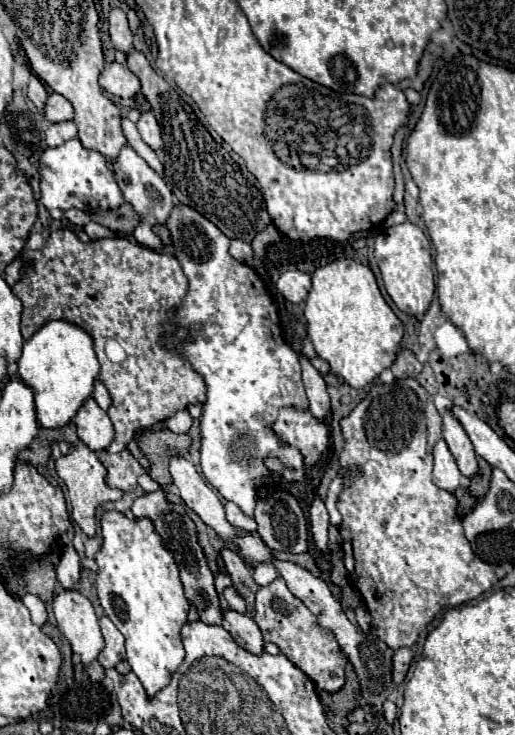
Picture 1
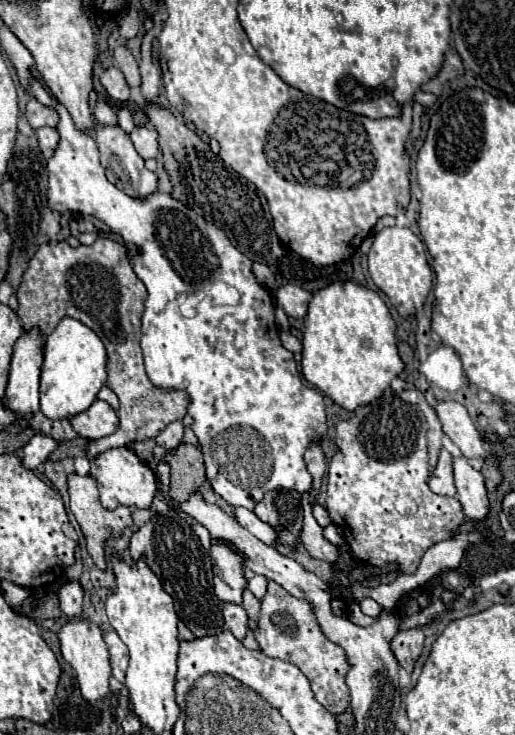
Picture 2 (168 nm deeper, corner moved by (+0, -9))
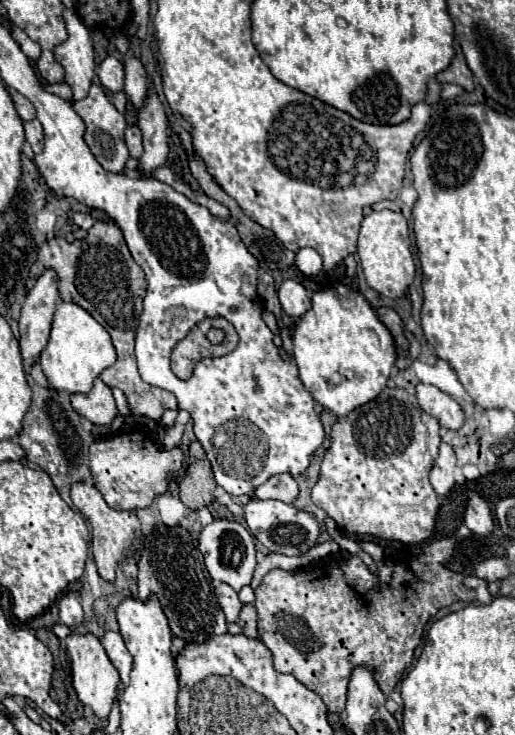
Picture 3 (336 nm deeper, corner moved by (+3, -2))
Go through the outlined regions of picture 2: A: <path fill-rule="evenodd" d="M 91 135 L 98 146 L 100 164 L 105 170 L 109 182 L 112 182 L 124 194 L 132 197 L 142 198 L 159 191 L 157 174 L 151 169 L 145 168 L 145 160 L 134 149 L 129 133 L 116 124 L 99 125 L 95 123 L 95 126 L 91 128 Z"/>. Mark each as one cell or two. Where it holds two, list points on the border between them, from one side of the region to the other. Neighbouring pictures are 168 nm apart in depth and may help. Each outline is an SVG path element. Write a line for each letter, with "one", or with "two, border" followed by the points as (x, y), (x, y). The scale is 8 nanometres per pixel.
A: one

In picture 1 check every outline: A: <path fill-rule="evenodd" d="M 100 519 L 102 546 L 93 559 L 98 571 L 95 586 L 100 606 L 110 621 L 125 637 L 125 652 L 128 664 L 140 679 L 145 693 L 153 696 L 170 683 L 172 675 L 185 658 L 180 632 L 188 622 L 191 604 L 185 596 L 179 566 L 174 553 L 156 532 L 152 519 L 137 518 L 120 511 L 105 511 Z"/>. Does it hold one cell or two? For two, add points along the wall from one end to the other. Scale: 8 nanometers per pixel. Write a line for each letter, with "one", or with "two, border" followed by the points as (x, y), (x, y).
A: one

